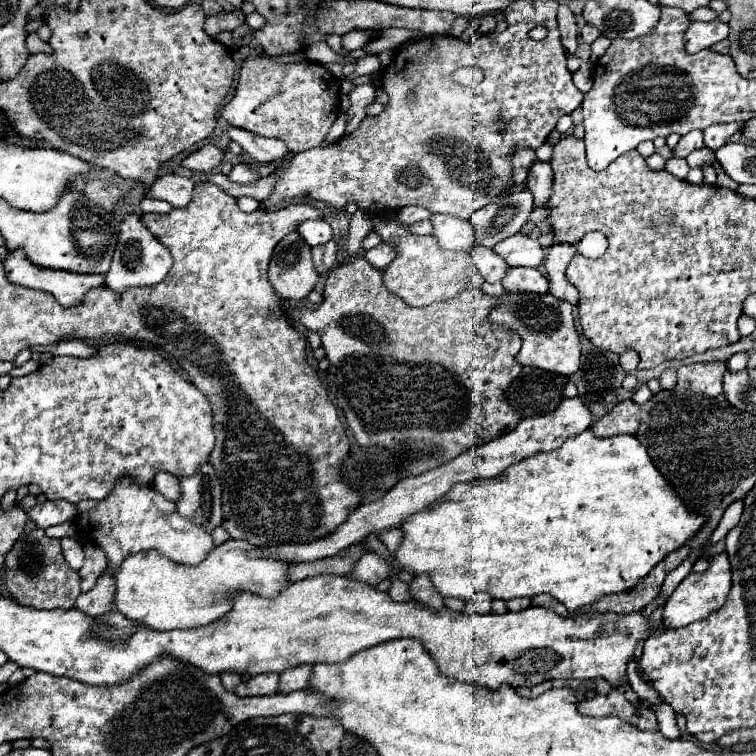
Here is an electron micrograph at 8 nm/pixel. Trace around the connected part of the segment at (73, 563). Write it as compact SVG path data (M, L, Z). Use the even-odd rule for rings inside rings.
M63 537L61 547L63 547L63 555L65 555L65 561L69 563L69 567L79 571L81 565L83 565L83 547L81 547L81 543L77 539Z

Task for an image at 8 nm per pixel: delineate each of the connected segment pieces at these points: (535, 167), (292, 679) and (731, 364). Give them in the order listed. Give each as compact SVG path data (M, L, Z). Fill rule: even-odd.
M535 161L529 169L529 175L527 175L527 187L531 189L533 197L535 197L535 207L543 207L547 197L551 195L551 179L553 179L553 171L551 171L551 165L549 163L543 163L543 161Z
M299 665L299 667L283 671L279 691L281 693L293 693L299 689L307 689L311 673L313 673L313 665Z
M735 353L729 361L727 361L727 369L731 371L731 373L739 373L739 371L743 371L745 369L745 365L747 365L747 355L743 355L743 353Z

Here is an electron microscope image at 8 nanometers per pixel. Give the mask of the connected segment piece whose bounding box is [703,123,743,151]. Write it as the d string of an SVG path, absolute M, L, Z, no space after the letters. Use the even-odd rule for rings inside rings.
M723 123L723 125L711 125L707 127L705 133L705 147L709 149L719 149L721 145L725 145L729 141L731 135L735 135L737 131L741 131L743 123Z

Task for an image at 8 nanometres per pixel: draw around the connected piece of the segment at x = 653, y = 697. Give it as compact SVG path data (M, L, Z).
M633 658L631 662L627 665L627 680L633 691L637 694L639 699L643 699L647 701L647 703L651 703L651 707L659 707L659 705L663 705L665 701L661 699L661 695L657 695L657 691L646 684L639 676L637 669L637 663L634 662Z

